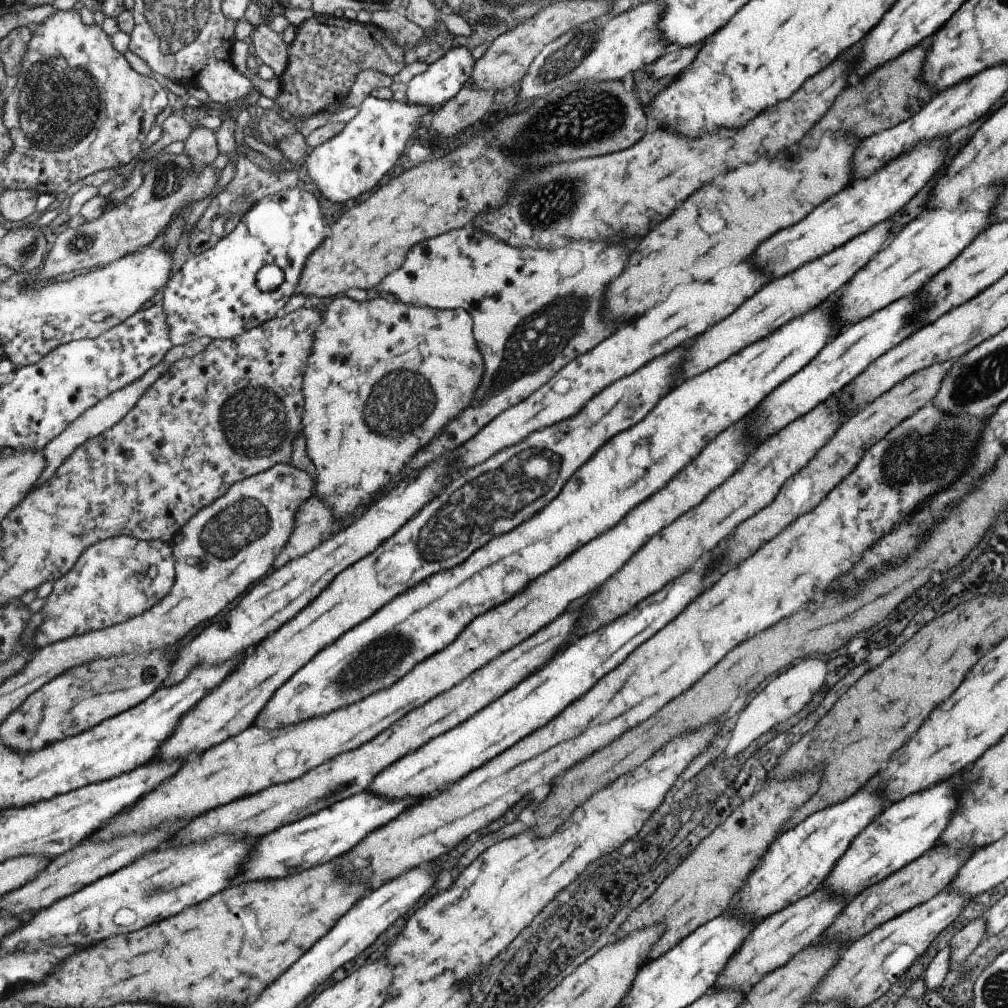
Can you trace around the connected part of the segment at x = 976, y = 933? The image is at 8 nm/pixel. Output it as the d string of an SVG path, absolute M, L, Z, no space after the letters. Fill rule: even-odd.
M985 916L977 917L966 924L962 930L954 934L949 942L951 946L950 961L961 963L976 950L980 941L987 934L987 926L985 924Z

